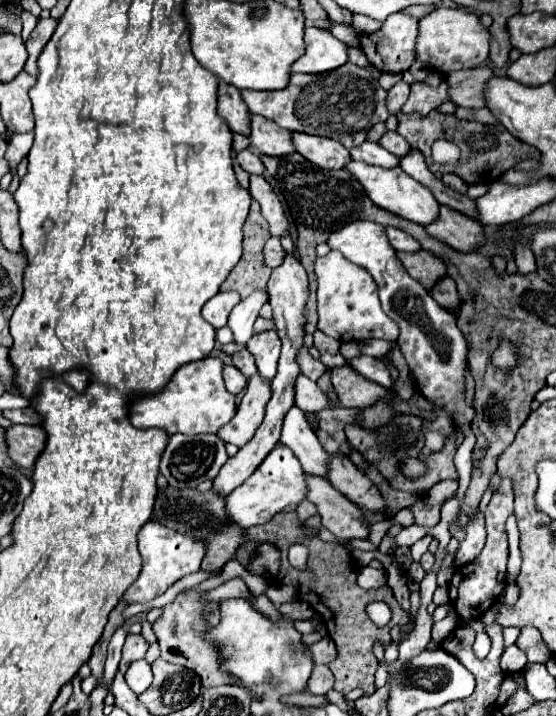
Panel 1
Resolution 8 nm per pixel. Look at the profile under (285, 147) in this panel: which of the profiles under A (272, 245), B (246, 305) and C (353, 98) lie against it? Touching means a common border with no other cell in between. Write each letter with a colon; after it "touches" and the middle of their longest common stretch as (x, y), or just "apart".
A: apart
B: apart
C: touches (273, 121)

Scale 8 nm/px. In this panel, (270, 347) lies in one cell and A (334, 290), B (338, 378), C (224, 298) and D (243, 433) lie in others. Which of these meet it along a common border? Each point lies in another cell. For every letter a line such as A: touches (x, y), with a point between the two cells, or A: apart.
A: apart
B: apart
C: apart
D: touches (264, 377)

